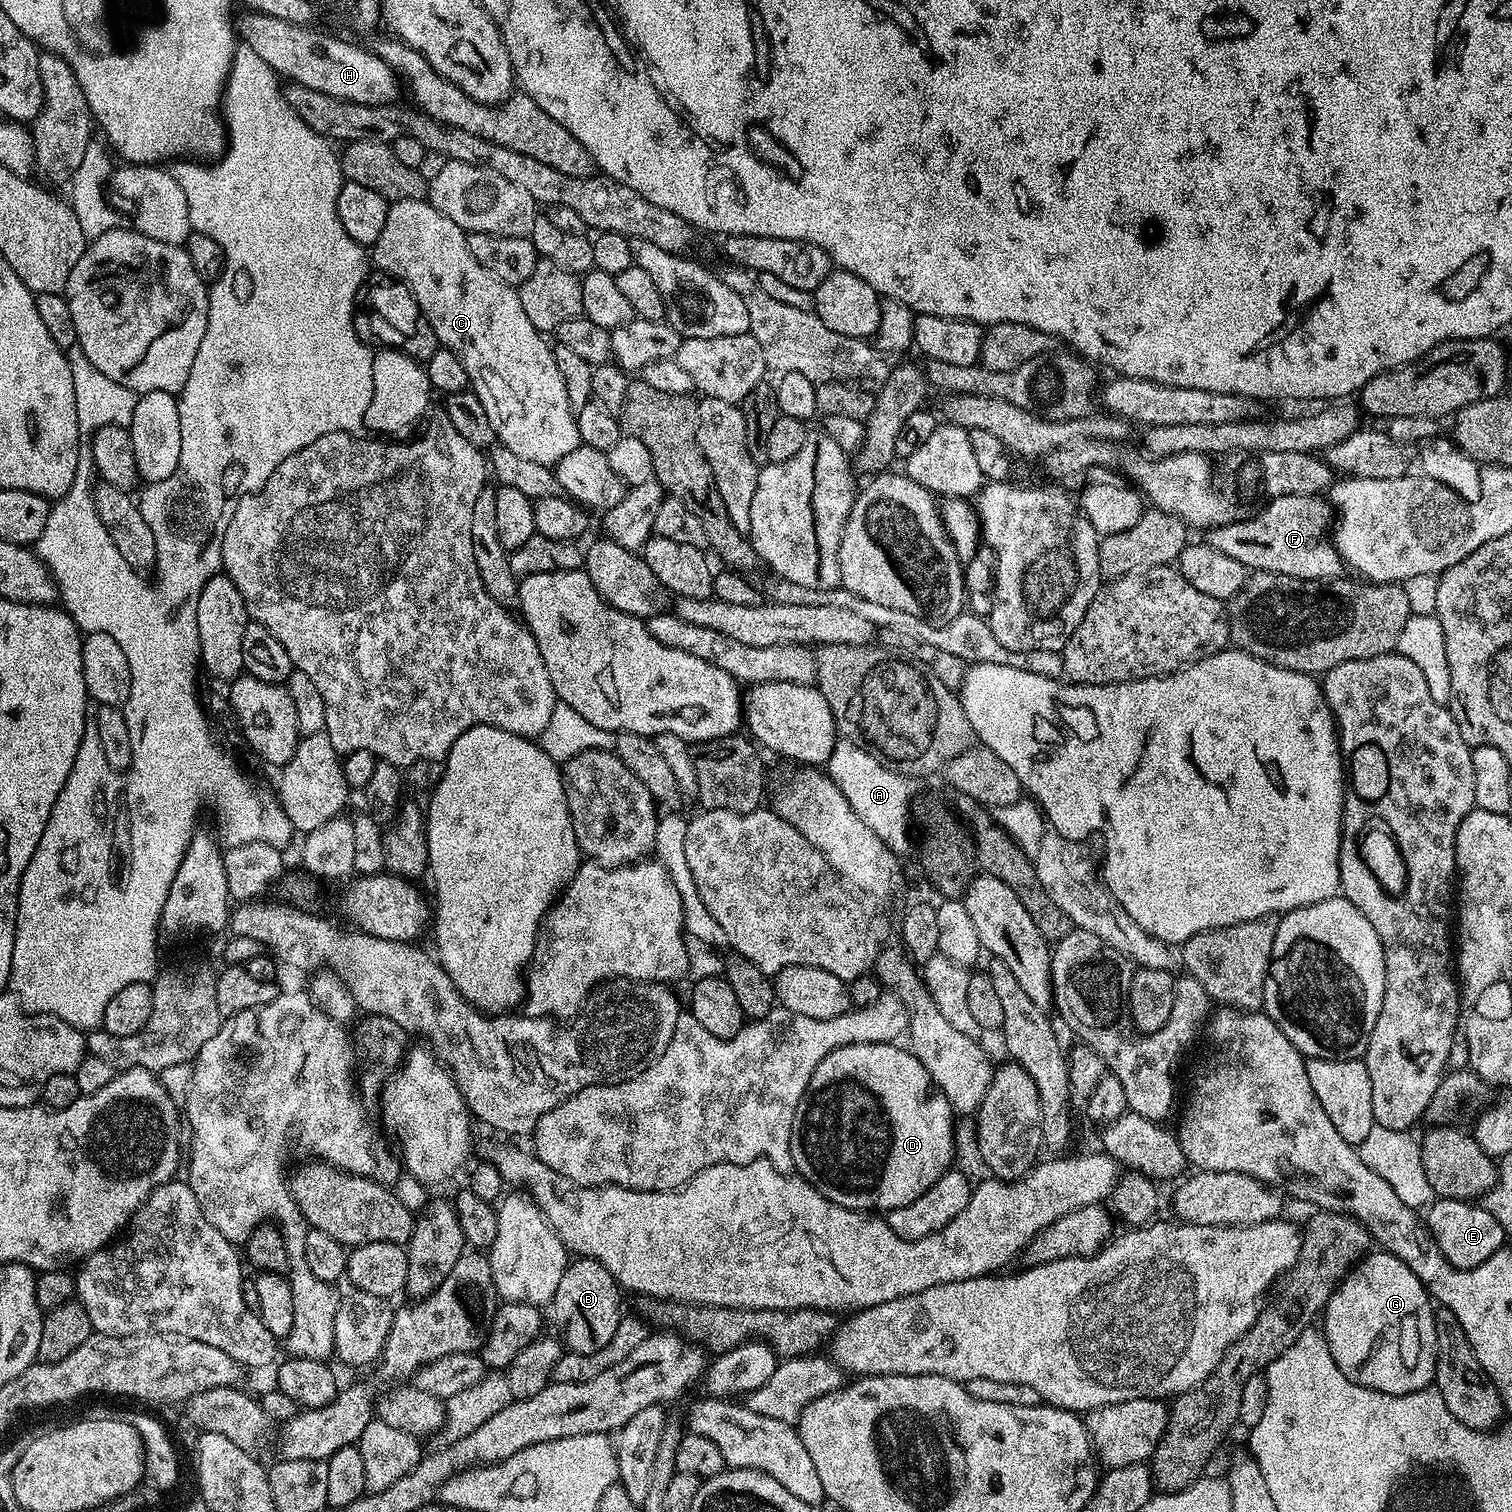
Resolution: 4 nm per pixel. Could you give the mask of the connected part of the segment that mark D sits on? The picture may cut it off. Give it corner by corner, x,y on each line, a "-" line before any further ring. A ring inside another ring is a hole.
893,1042
891,1044
847,1044
841,1048
835,1048
833,1052
826,1054
826,1058
822,1058
822,1062
818,1062
806,1086
806,1094
802,1094
802,1102
798,1102
798,1110
794,1110
794,1126
790,1134
792,1167
826,1198
830,1198
830,1202
843,1208
853,1208
867,1213
875,1210
877,1213
887,1214
898,1206
910,1206
914,1198
922,1198
922,1194
926,1194
926,1190
930,1190
930,1186
934,1186
934,1182
938,1182
938,1178
942,1178
942,1174
953,1167
952,1155
956,1152
956,1132
952,1129
952,1119
954,1119
952,1104
941,1094
920,1059
907,1047
899,1048
900,1046
899,1043

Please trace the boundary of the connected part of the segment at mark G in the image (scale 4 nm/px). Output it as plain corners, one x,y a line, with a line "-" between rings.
1372,1250
1367,1253
1353,1267
1352,1271
1337,1284
1333,1290
1332,1297
1328,1299
1322,1313
1322,1331
1326,1342
1330,1346
1330,1354
1334,1358
1334,1362
1338,1366
1338,1370
1342,1370
1342,1374
1346,1374
1346,1378
1350,1382
1354,1382
1358,1386
1366,1386
1375,1392
1382,1394
1394,1394
1401,1396
1402,1394
1410,1394
1417,1392
1423,1388
1429,1387
1436,1378
1436,1313
1434,1311
1434,1301
1429,1296
1428,1291
1422,1286
1422,1282
1414,1274
1414,1270
1410,1270
1410,1266
1406,1266
1406,1262
1402,1262
1394,1254
1390,1254
1386,1250

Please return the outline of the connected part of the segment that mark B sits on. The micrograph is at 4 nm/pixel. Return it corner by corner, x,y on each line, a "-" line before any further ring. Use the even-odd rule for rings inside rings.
573,1259
558,1281
558,1290
554,1290
550,1305
551,1311
556,1311
556,1324
560,1327
563,1343
582,1355
602,1350
602,1346
610,1342
622,1317
620,1295
622,1289
606,1266
597,1260

